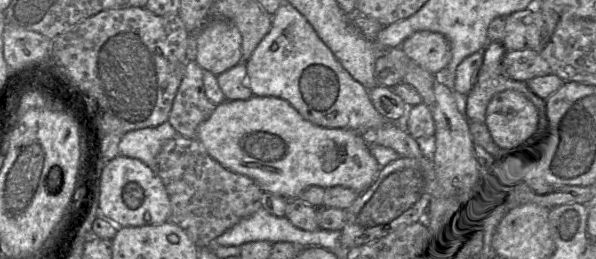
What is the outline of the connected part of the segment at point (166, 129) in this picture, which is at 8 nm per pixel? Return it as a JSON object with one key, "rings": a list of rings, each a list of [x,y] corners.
{"rings":[[[168,121],[156,127],[129,131],[121,137],[119,154],[139,159],[154,171],[156,155],[163,144],[176,134],[176,130]]]}

